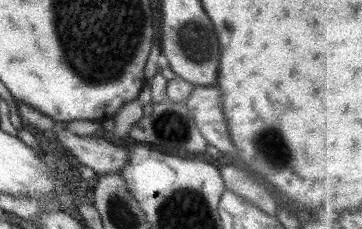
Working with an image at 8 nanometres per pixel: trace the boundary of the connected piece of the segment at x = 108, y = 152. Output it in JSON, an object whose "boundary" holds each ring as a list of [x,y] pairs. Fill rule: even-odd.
{"boundary":[[[63,129],[56,133],[56,141],[62,145],[62,150],[76,157],[80,164],[90,167],[98,177],[119,174],[128,162],[126,148],[110,143],[104,134],[76,135]]]}

